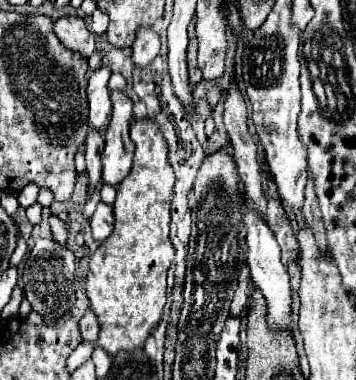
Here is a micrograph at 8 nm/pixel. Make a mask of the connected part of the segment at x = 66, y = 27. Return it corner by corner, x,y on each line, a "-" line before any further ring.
59,17
55,21
55,35
63,45
67,45
67,49
83,57
91,57
95,51
95,35
87,29
85,19
81,17

